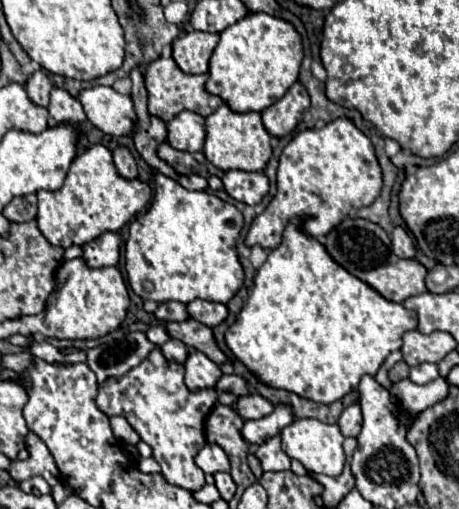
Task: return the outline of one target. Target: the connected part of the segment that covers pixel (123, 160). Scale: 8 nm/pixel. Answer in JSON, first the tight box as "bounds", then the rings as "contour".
{"bounds":[113,146,137,178],"contour":[[[117,146],[113,150],[113,162],[123,178],[137,178],[137,162],[135,162],[133,154],[129,152],[129,148]]]}

